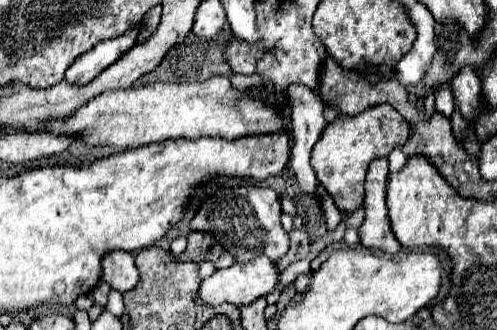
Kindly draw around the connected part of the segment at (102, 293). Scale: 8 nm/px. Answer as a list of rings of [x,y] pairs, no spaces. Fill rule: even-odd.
[[[100,281],[92,291],[90,291],[90,297],[94,299],[94,303],[96,305],[100,305],[100,307],[106,307],[106,301],[108,301],[108,291],[110,291],[110,285],[108,283],[104,283],[104,281]]]

